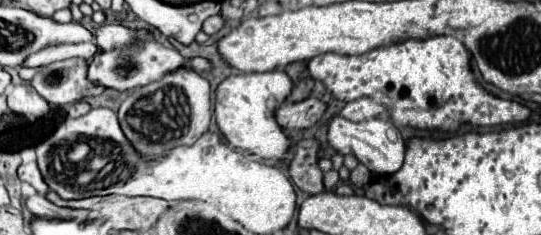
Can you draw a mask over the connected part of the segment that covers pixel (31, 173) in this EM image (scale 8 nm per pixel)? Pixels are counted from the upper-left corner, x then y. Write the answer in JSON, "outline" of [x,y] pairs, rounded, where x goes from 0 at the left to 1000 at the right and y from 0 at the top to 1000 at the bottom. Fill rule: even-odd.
{"outline":[[[67,689],[41,698],[41,706],[33,715],[33,757],[37,757],[41,774],[52,774],[55,791],[63,791],[70,826],[85,826],[85,817],[89,817],[89,791],[81,783],[81,766],[78,766],[78,749],[74,749],[74,723],[70,723]]]}

